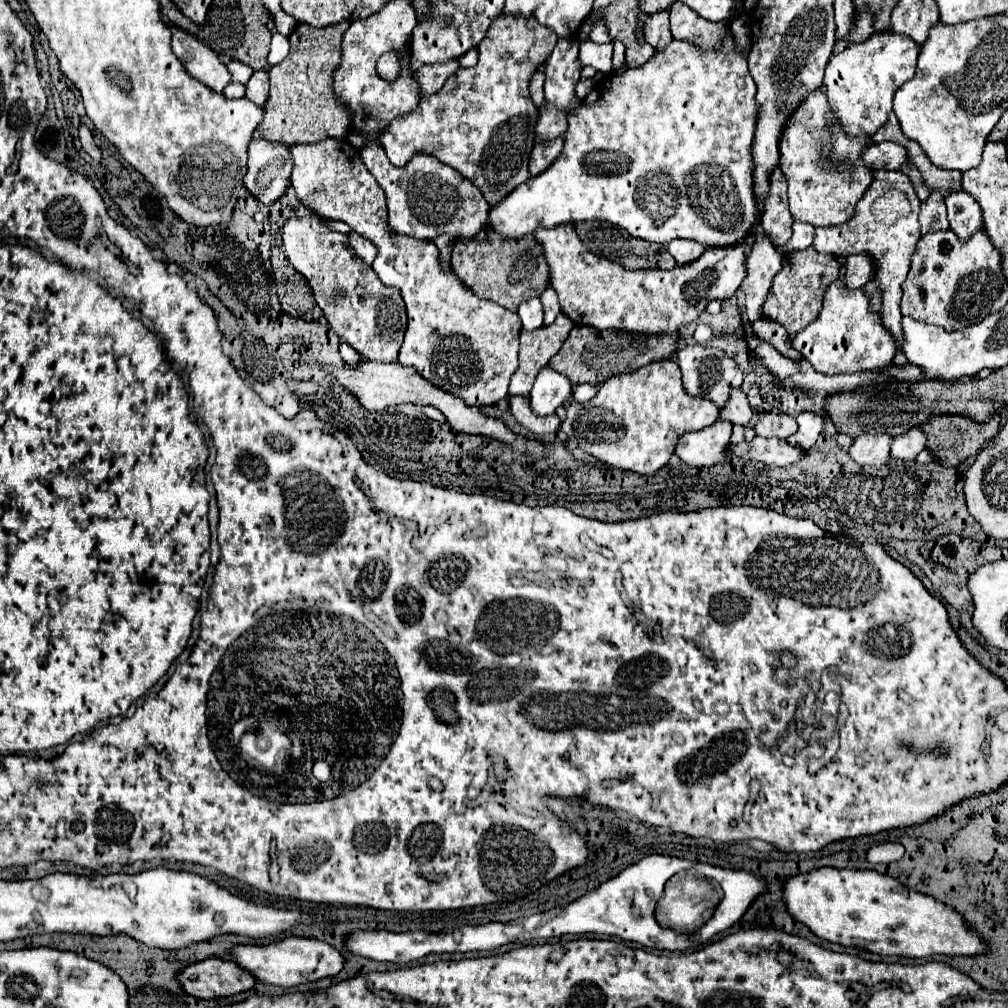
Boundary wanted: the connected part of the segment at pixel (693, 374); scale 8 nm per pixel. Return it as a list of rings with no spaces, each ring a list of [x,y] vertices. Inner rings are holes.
[[[704,345],[680,347],[678,365],[682,369],[682,383],[684,383],[686,393],[692,397],[710,399],[718,409],[724,409],[724,405],[728,401],[728,393],[732,389],[738,389],[744,381],[744,375],[740,371],[740,367],[736,365],[736,361],[732,357],[728,357],[722,349],[714,349],[714,347],[704,347]]]

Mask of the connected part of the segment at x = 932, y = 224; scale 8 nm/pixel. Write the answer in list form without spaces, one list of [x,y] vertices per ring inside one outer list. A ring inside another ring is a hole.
[[[932,191],[930,197],[922,203],[920,209],[920,225],[922,225],[922,235],[934,233],[934,231],[946,231],[948,229],[948,219],[946,219],[946,205],[944,197],[940,191]]]

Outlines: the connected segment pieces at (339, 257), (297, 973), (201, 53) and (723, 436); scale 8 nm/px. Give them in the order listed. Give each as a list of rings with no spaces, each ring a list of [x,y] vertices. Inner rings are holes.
[[[316,211],[294,215],[282,227],[282,247],[292,267],[312,285],[314,299],[336,335],[350,343],[364,359],[396,361],[406,333],[406,307],[396,287],[386,287],[374,269],[360,261],[348,245],[348,235],[328,229]]]
[[[286,937],[270,945],[238,945],[232,953],[232,959],[242,969],[250,971],[258,981],[288,987],[288,989],[324,977],[334,977],[344,969],[346,963],[342,953],[332,945],[318,939],[306,939],[306,937]]]
[[[174,25],[168,27],[172,31],[172,49],[182,65],[188,69],[188,73],[210,89],[222,93],[224,87],[230,83],[230,73],[226,65],[218,59],[218,55],[190,33]]]
[[[716,421],[700,431],[684,433],[676,445],[676,455],[692,467],[710,467],[726,459],[732,423]]]

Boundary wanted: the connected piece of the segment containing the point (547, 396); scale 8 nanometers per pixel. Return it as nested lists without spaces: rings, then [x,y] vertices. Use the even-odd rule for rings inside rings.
[[[552,367],[540,369],[536,383],[530,391],[530,407],[536,415],[552,415],[558,407],[566,405],[572,397],[572,385],[568,377],[560,375]]]

